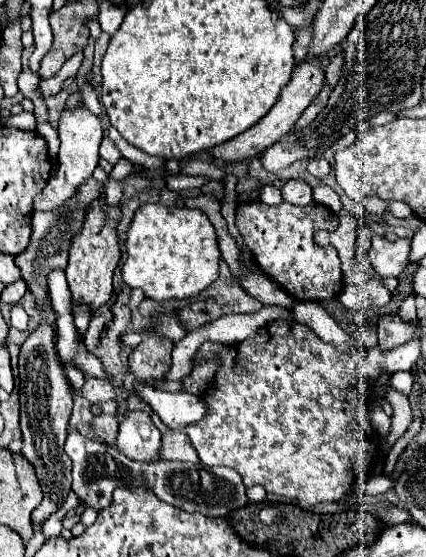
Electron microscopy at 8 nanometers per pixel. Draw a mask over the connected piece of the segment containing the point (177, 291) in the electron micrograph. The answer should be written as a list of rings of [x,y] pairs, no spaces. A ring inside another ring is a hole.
[[[143,205],[127,233],[127,261],[123,279],[129,287],[139,287],[145,297],[155,301],[189,299],[199,295],[219,277],[219,243],[207,215],[199,209]]]

